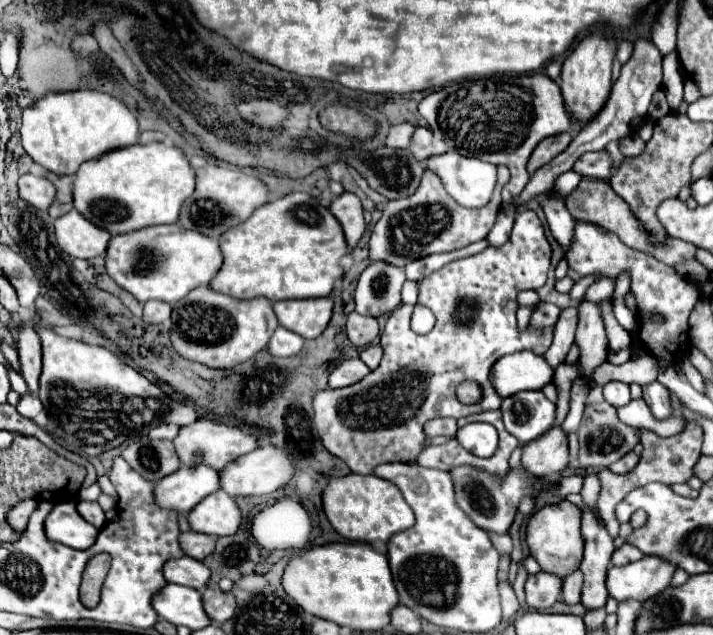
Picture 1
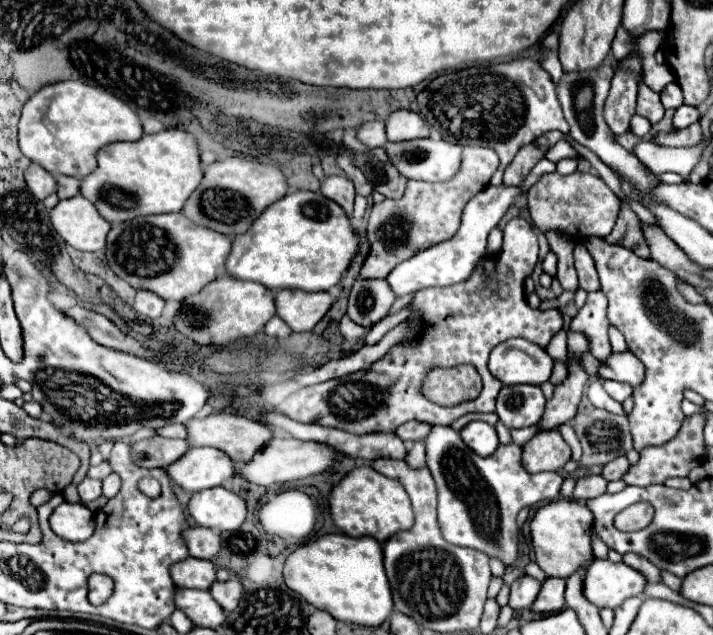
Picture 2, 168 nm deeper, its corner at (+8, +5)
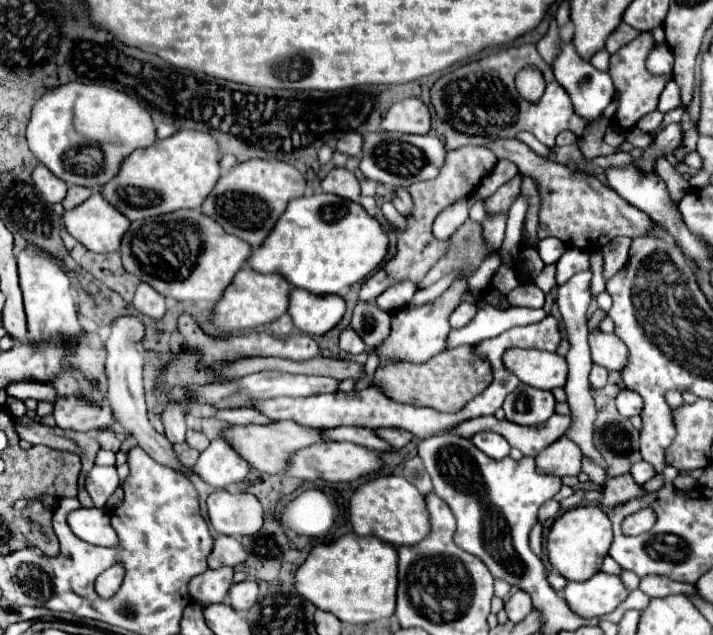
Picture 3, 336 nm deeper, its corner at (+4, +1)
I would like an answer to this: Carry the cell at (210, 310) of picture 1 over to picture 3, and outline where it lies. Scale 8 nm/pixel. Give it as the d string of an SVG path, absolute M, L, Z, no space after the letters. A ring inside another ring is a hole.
M242 268L232 284L224 290L222 298L212 308L212 324L220 328L222 332L234 332L234 330L264 330L268 328L276 318L280 318L288 308L288 292L290 284L286 280L280 280L280 276L260 276L258 272L252 272L252 268Z

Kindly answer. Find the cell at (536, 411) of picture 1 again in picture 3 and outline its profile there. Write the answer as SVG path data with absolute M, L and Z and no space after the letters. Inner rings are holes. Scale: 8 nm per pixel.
M518 384L504 400L506 420L522 426L536 426L546 422L554 414L554 396L548 390L538 390L526 384Z

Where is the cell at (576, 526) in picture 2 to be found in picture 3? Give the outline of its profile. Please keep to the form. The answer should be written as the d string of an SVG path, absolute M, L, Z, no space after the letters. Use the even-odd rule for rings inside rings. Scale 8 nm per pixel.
M578 506L572 510L566 510L562 516L558 516L550 530L548 530L548 542L546 542L546 552L550 566L562 574L566 580L588 580L588 576L594 576L600 566L604 556L608 554L612 542L612 528L608 516L600 512L598 506Z

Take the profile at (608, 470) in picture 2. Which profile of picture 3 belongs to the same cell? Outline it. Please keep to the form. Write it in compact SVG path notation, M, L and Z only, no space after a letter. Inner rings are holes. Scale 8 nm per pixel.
M622 474L616 478L608 478L604 484L604 498L602 504L604 506L614 506L614 504L622 504L624 500L642 496L644 490L632 480L630 474Z

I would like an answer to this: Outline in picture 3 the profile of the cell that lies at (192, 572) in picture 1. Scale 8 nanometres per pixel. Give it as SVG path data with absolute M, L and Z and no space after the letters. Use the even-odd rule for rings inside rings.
M222 566L216 570L206 570L204 574L198 574L190 578L188 582L188 592L194 602L198 604L214 604L214 602L224 602L228 588L232 586L232 568Z

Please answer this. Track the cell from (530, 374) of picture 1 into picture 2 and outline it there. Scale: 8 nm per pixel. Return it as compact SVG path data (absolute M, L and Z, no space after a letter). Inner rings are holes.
M510 338L492 350L488 368L504 384L540 386L548 382L554 360L544 348L524 338Z

